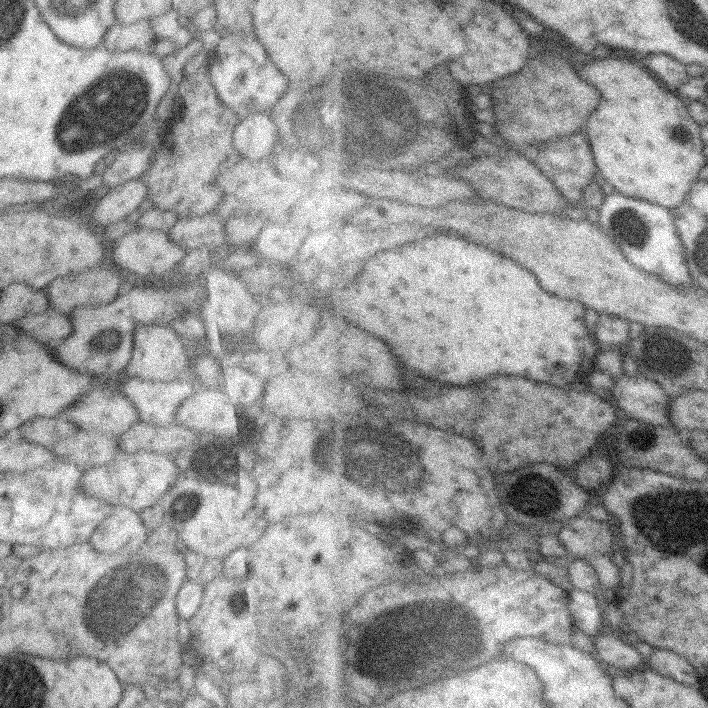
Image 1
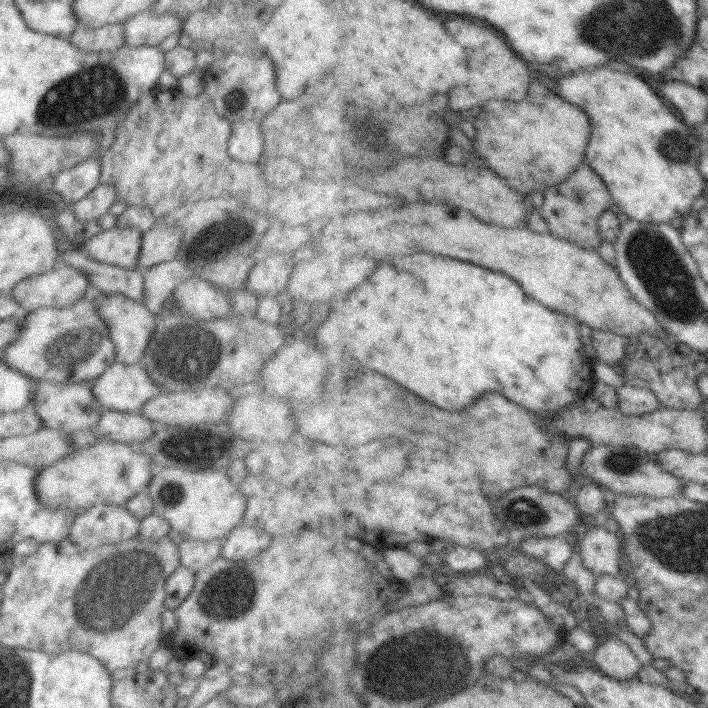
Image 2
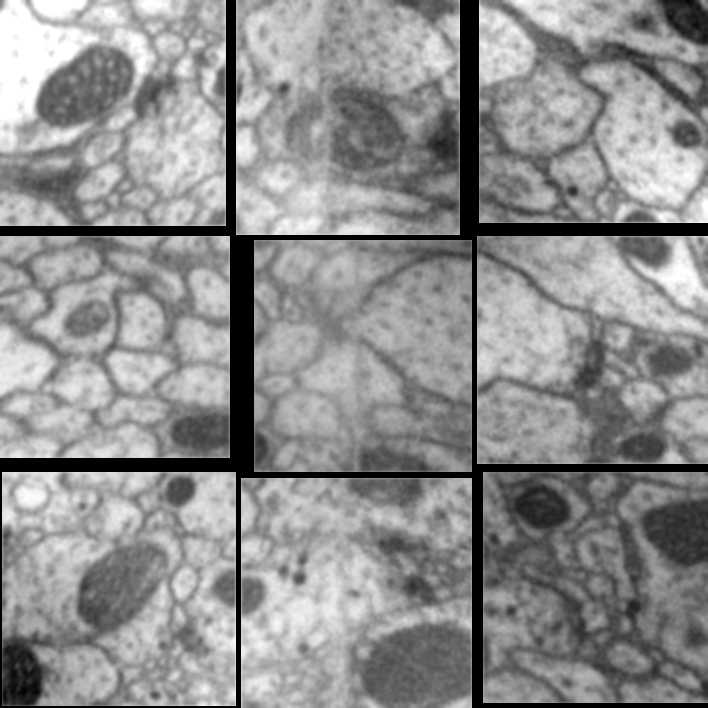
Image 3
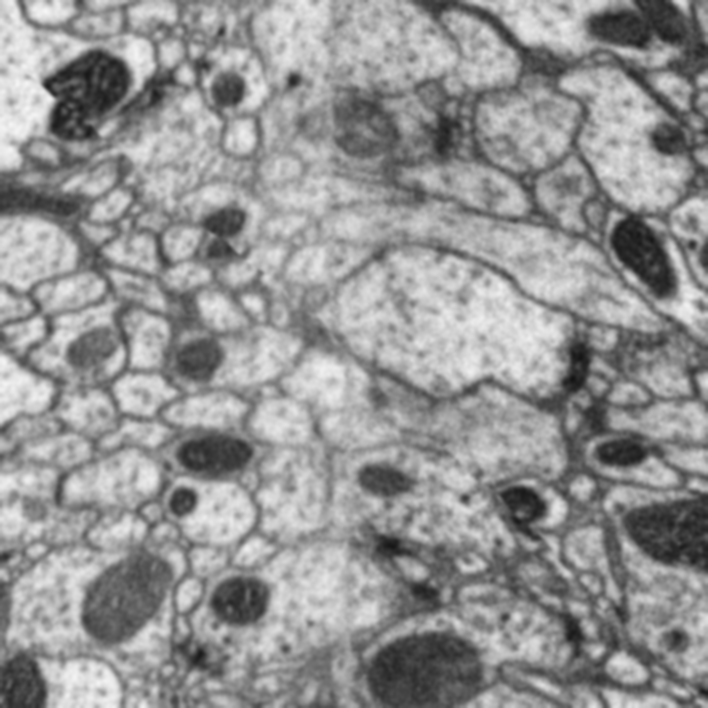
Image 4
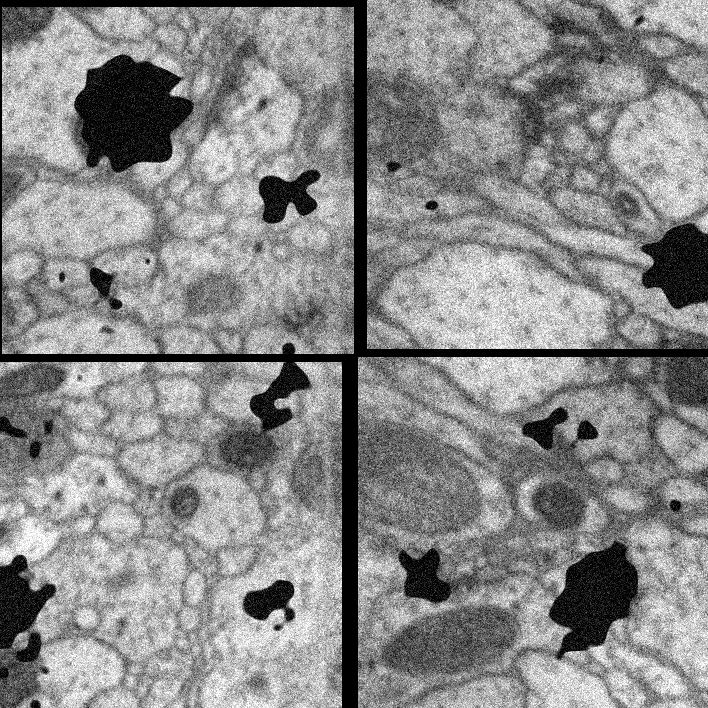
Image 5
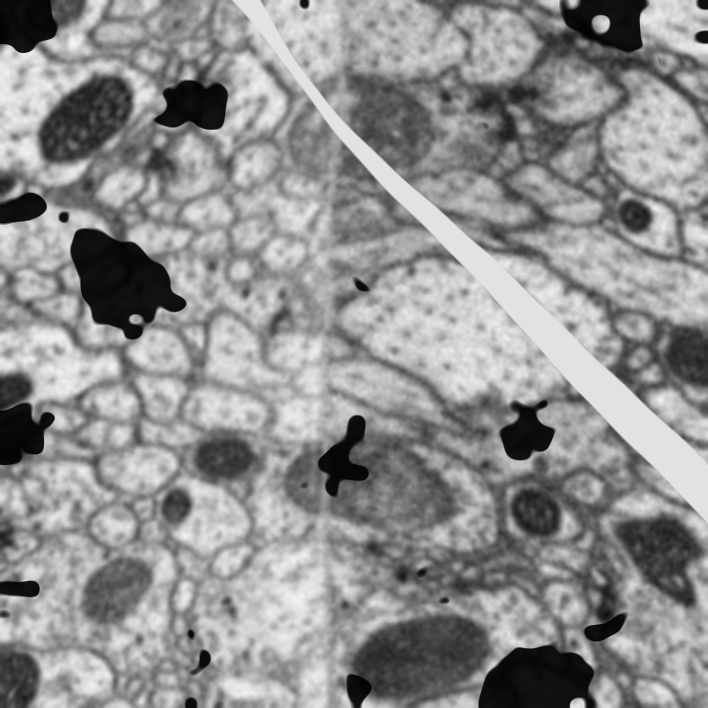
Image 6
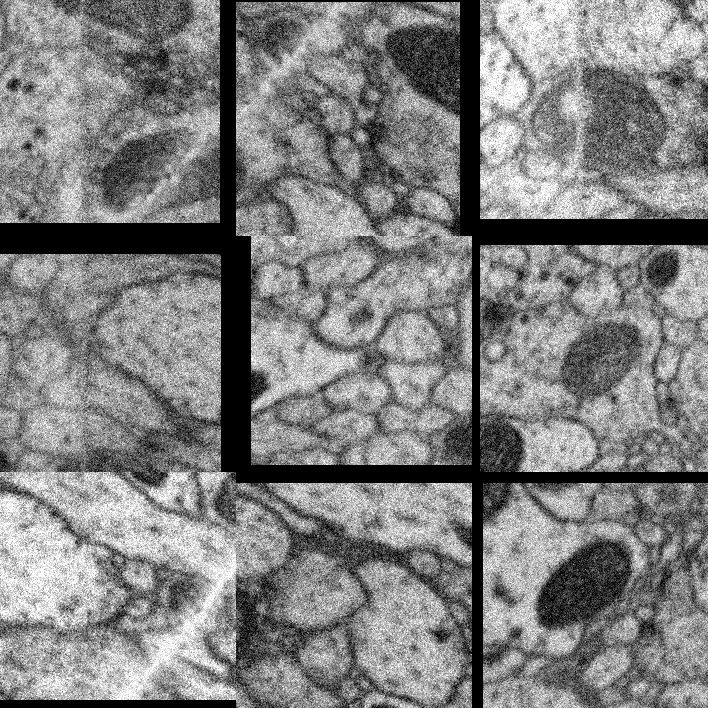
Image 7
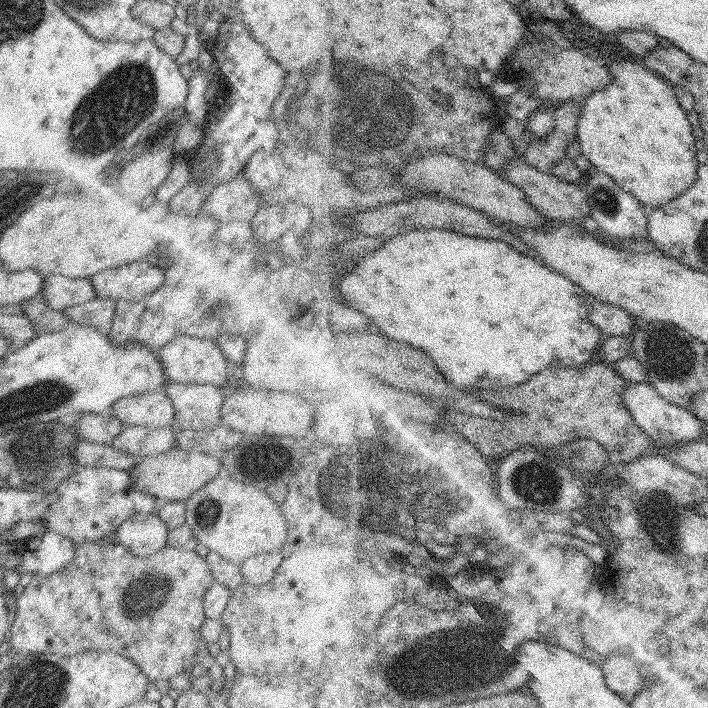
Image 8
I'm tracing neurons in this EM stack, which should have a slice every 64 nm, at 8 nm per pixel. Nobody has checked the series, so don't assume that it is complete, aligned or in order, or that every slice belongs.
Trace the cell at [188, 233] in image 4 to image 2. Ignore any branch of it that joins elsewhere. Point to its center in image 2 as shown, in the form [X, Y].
[160, 244]

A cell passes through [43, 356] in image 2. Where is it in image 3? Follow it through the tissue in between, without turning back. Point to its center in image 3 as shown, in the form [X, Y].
[84, 319]

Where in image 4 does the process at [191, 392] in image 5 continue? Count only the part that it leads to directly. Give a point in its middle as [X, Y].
[139, 396]

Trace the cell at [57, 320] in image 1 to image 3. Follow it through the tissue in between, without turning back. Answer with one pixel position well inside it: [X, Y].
[28, 304]

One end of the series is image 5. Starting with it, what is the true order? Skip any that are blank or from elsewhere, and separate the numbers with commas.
5, 8, 6, 7, 1, 3, 4, 2

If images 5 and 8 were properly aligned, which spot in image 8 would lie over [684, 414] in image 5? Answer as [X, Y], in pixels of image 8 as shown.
[666, 392]

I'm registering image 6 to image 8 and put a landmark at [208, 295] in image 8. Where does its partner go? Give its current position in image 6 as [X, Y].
[180, 288]

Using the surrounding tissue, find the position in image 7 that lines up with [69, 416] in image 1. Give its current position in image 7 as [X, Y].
[314, 399]

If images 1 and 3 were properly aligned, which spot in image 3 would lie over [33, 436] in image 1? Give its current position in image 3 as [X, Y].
[26, 408]

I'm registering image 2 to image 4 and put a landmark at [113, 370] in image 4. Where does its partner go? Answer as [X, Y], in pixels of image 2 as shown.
[104, 362]

